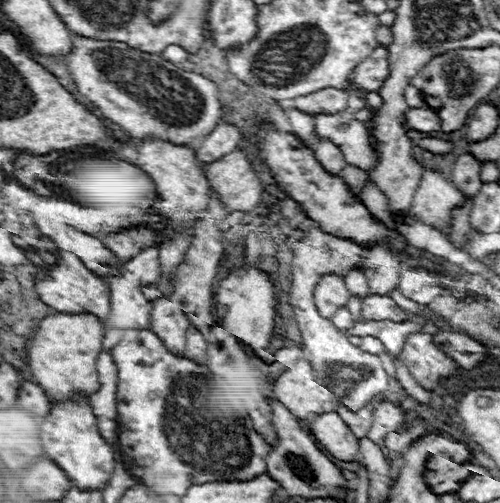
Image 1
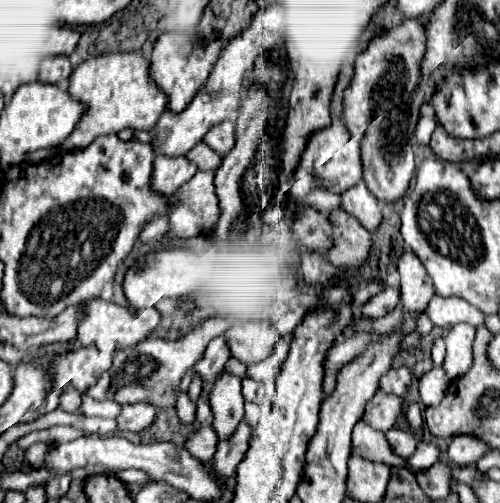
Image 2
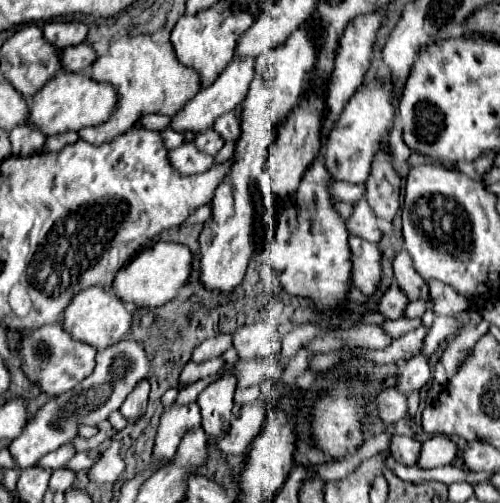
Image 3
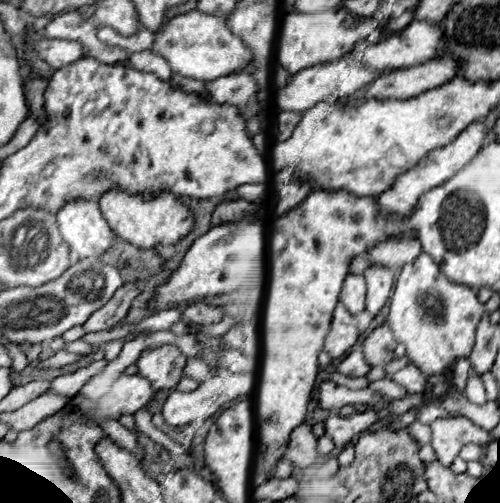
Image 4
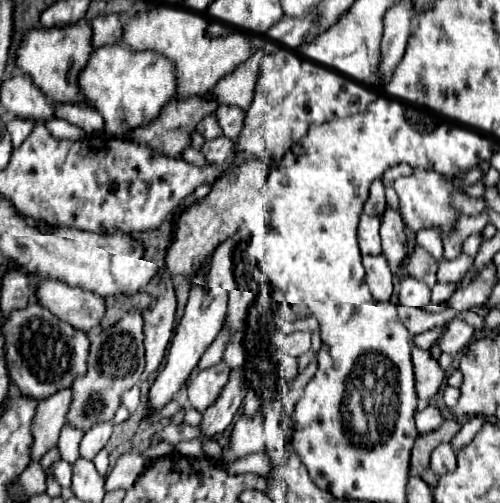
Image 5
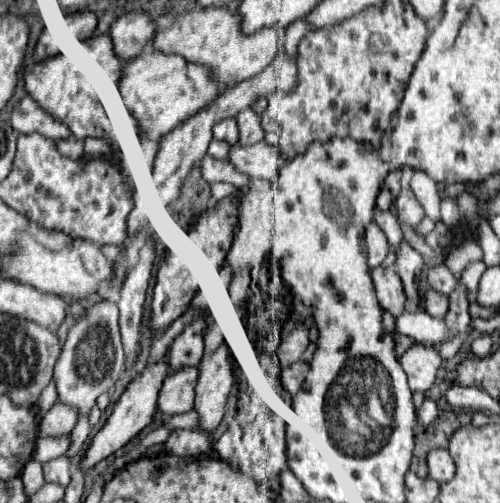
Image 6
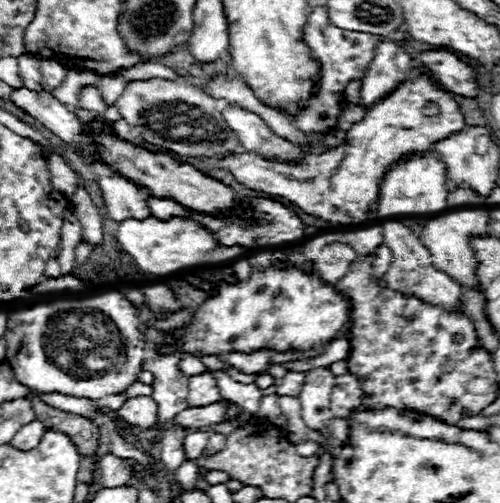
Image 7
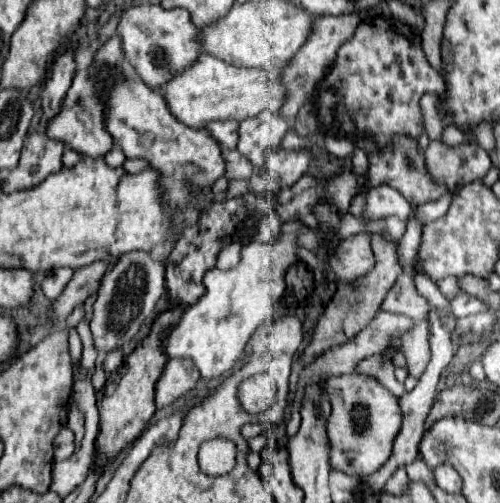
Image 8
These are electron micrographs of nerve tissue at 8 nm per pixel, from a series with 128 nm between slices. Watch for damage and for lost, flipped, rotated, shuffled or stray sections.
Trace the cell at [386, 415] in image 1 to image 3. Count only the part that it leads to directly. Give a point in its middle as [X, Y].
[133, 409]

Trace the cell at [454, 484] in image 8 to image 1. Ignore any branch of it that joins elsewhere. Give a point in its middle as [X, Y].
[466, 174]

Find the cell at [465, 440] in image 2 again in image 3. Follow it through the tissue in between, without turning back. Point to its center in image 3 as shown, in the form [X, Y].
[479, 456]

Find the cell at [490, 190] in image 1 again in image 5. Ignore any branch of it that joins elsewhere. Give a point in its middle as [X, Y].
[419, 498]

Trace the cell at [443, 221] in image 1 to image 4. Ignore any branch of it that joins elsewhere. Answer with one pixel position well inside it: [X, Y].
[302, 452]

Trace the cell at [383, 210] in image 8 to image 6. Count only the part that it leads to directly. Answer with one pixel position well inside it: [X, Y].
[411, 211]

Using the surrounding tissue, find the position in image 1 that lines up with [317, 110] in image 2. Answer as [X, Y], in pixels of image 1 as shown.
[118, 137]

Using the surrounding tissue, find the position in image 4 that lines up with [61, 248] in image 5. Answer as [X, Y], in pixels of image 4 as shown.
[82, 159]

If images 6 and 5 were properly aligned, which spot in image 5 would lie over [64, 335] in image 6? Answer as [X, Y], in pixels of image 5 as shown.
[83, 327]

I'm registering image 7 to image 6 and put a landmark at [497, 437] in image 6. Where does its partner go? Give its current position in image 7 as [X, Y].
[59, 489]

